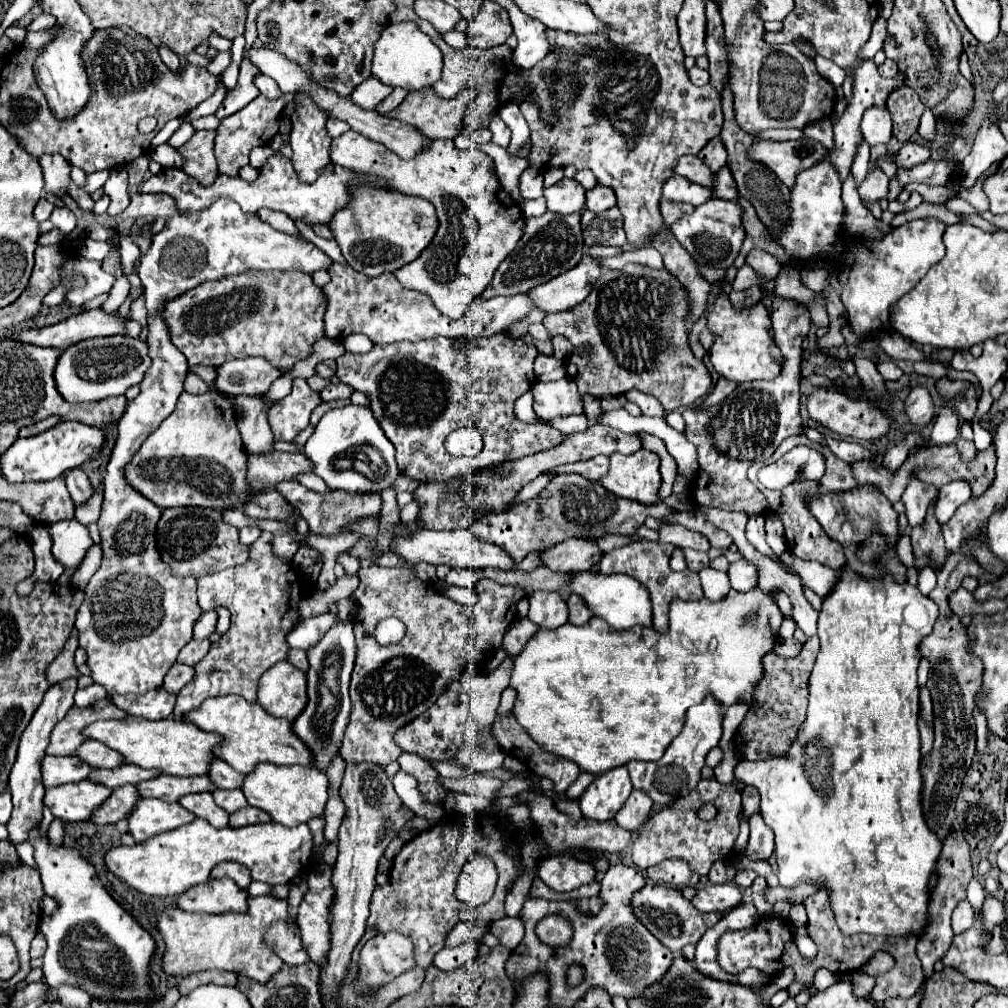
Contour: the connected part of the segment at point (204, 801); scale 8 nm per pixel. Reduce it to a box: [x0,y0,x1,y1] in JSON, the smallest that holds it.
[179,793,229,829]

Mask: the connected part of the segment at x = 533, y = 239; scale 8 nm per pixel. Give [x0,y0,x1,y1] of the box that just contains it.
[483,211,583,299]

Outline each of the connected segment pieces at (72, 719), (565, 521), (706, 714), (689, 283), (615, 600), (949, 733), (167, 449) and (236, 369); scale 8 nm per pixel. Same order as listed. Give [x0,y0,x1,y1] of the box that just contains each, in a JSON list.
[[47,699,127,755],[469,475,733,563],[625,695,725,805],[651,231,711,323],[569,571,653,629],[921,553,983,839],[125,391,253,509],[215,357,285,395]]

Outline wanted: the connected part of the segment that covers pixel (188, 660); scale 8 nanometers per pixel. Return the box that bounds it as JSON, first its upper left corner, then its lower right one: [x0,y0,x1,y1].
[177,639,211,665]

